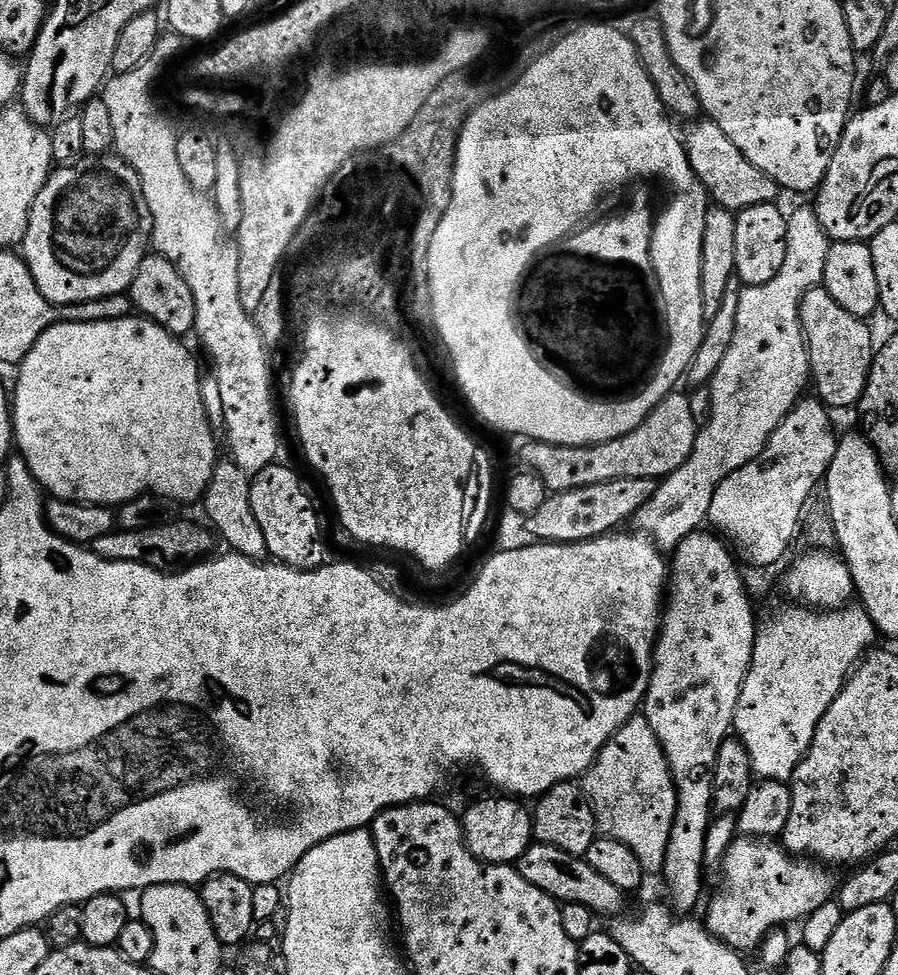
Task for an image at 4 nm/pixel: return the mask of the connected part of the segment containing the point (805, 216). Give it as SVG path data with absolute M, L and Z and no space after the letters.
M815 207L794 209L788 216L788 246L782 270L778 270L778 274L774 274L770 282L762 286L747 286L741 291L734 342L730 342L730 351L722 361L722 366L718 366L718 374L714 374L710 385L712 417L709 418L705 428L703 425L697 431L694 450L688 461L659 481L650 502L646 502L646 506L642 506L642 510L638 510L634 517L634 524L637 524L635 527L654 541L657 548L675 550L691 532L697 531L707 521L711 498L716 487L728 475L746 466L763 451L776 426L791 414L792 408L805 395L804 387L809 387L810 384L809 354L799 318L799 308L802 306L803 296L809 290L823 285L826 258L832 245L833 241L828 239Z

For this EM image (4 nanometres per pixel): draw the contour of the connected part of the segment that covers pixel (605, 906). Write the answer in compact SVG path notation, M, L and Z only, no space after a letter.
M536 842L526 850L526 854L522 854L522 858L514 866L522 874L522 878L530 882L530 886L538 886L538 890L550 894L557 902L581 904L592 909L593 913L601 917L608 916L607 918L619 917L625 911L625 892L614 886L614 882L598 875L587 859L566 854L566 850Z

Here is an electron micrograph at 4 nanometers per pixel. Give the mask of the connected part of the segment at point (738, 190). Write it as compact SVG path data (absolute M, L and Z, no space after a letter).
M707 118L697 119L687 125L688 133L683 133L684 153L688 155L690 166L694 174L706 186L708 195L713 205L728 208L734 213L741 212L743 208L750 206L762 206L773 203L777 198L778 185L773 182L726 134L722 134L722 126L718 126L714 121Z

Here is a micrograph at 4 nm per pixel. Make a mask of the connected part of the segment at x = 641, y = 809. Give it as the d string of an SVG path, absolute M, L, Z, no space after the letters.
M642 714L617 730L614 739L582 777L582 787L596 815L599 835L609 836L638 854L645 873L663 873L670 832L676 818L676 783L666 754Z

